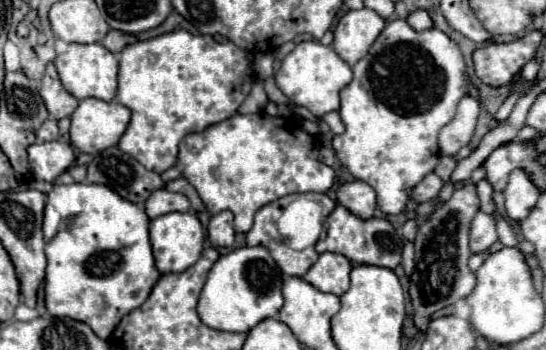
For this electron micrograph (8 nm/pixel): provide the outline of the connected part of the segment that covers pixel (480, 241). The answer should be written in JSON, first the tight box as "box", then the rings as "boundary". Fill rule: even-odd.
{"box":[470,211,498,253],"boundary":[[[478,211],[474,215],[472,225],[470,225],[470,249],[472,249],[472,253],[486,251],[494,241],[498,241],[496,217],[490,213]]]}

